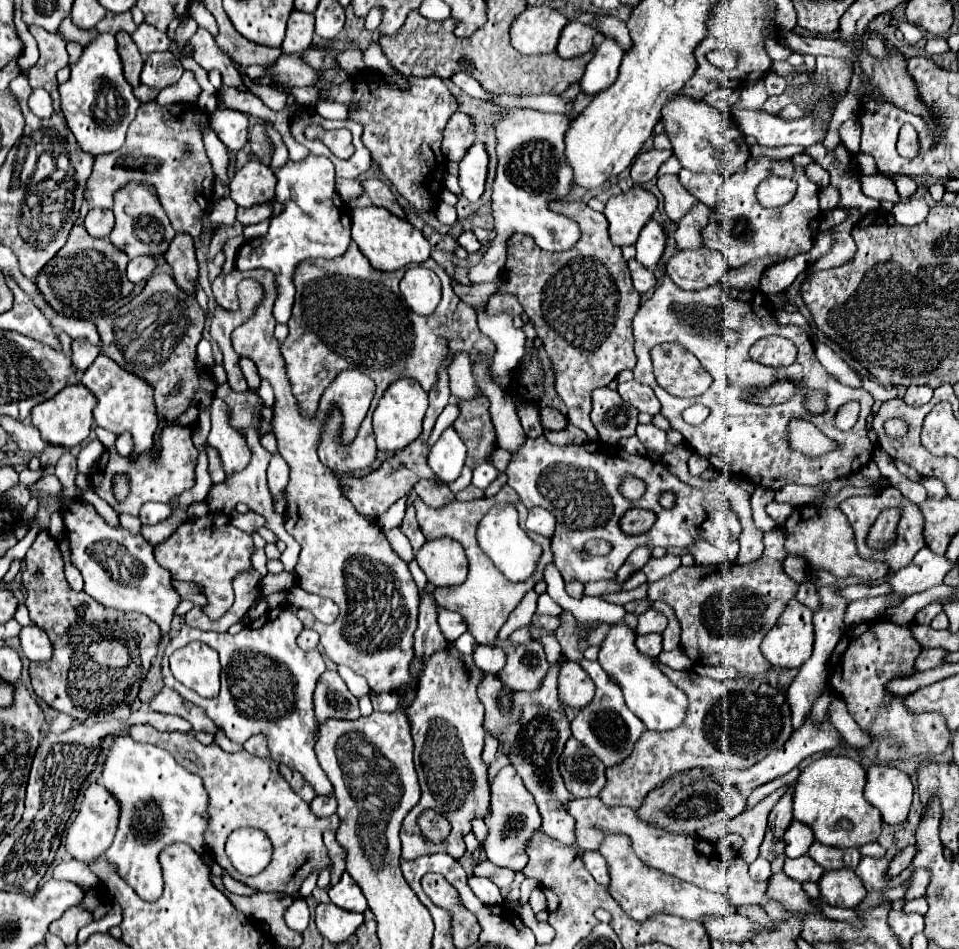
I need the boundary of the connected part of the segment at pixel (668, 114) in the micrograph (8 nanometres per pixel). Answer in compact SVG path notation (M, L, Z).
M677 91L661 109L661 121L669 141L673 145L673 155L679 159L683 169L697 173L719 173L733 175L741 173L749 159L749 145L743 139L741 129L729 113L723 113L705 101L687 97Z

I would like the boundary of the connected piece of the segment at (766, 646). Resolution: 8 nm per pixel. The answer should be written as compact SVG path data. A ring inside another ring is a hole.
M797 599L787 603L787 609L765 635L761 643L763 657L779 669L799 669L813 649L811 609L799 605Z

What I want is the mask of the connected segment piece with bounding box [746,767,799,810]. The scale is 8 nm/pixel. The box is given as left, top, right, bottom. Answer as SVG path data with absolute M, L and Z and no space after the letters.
M795 767L793 771L789 771L789 773L779 778L755 788L748 798L746 810L750 810L755 807L759 802L761 802L764 798L769 796L781 786L785 784L791 784L791 781L795 781L797 777L799 777L799 769Z

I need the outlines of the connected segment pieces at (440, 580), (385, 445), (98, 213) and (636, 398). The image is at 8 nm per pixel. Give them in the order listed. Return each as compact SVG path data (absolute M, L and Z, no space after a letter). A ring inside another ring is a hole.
M453 539L427 541L415 555L427 581L435 587L453 587L467 579L467 557Z
M399 379L395 381L381 397L375 413L373 413L373 433L377 441L379 451L397 453L407 447L407 443L413 443L419 433L423 431L423 415L429 406L428 393L423 391L417 381L411 379Z
M91 209L83 221L83 227L89 231L91 237L109 237L111 229L113 229L113 213L109 209Z
M627 381L627 383L619 383L617 391L621 393L623 401L627 401L629 405L633 405L637 411L655 415L661 409L659 399L655 397L653 389L647 387L647 385L641 385L637 381Z

